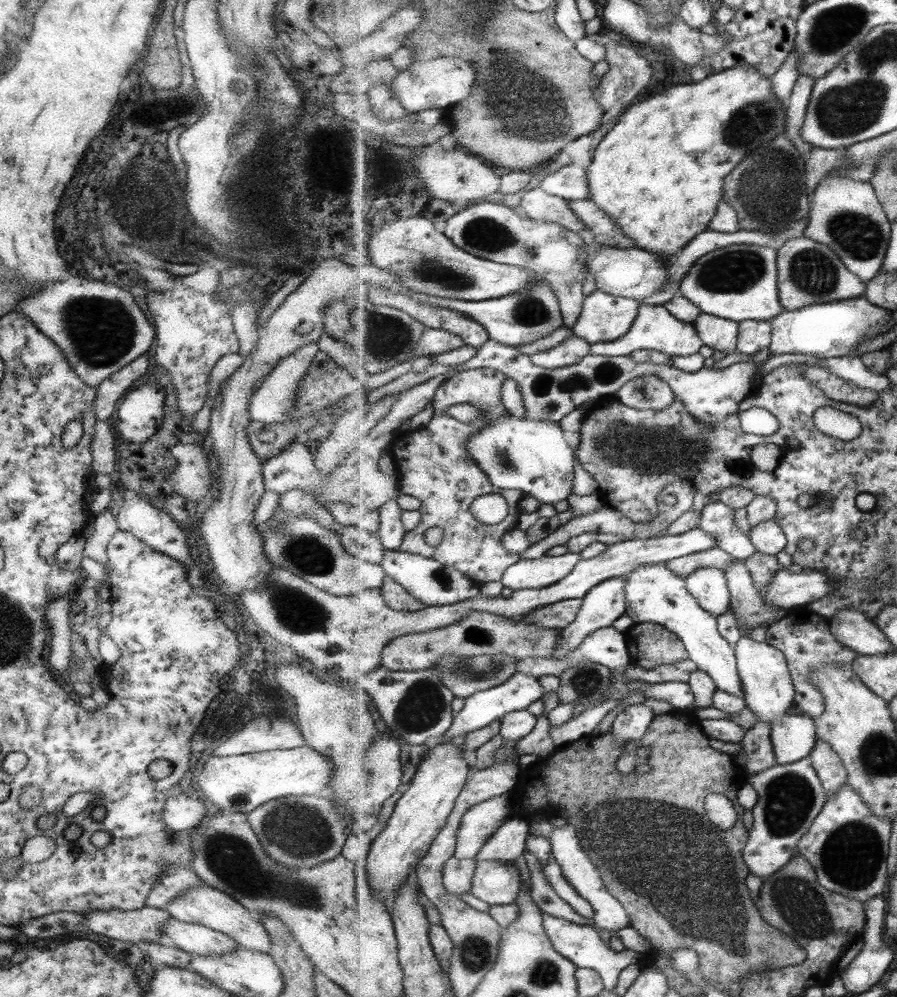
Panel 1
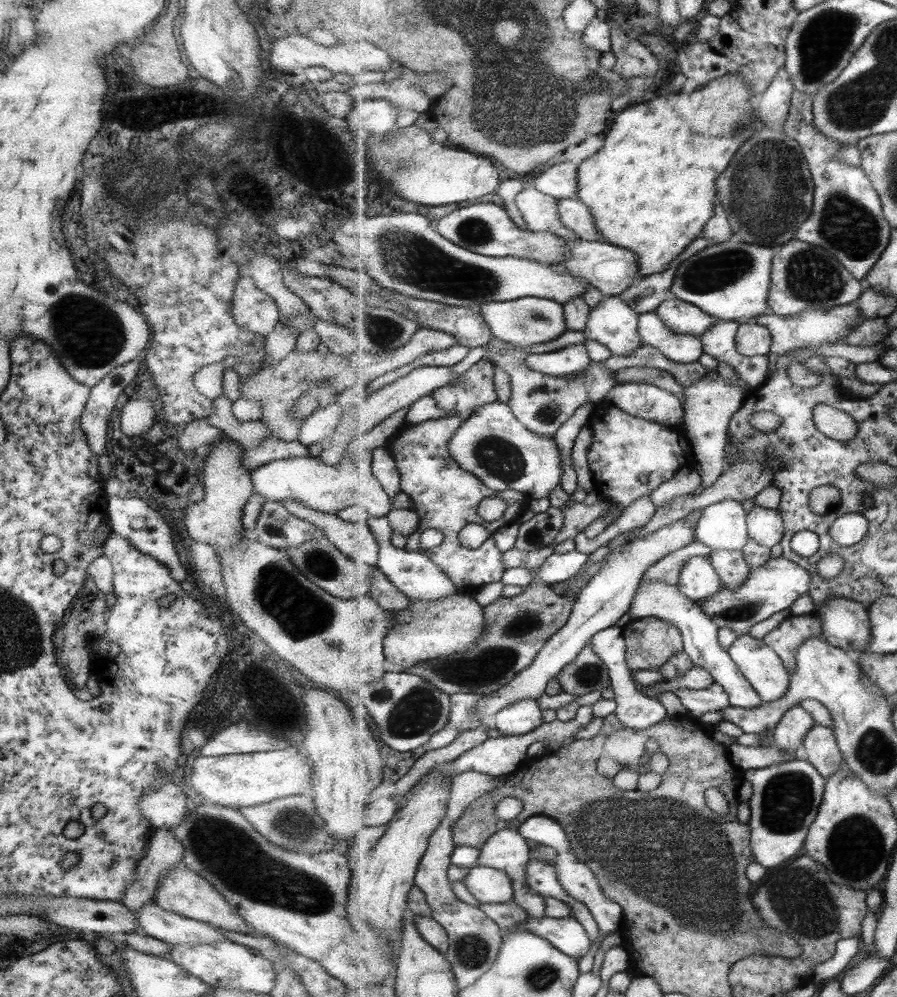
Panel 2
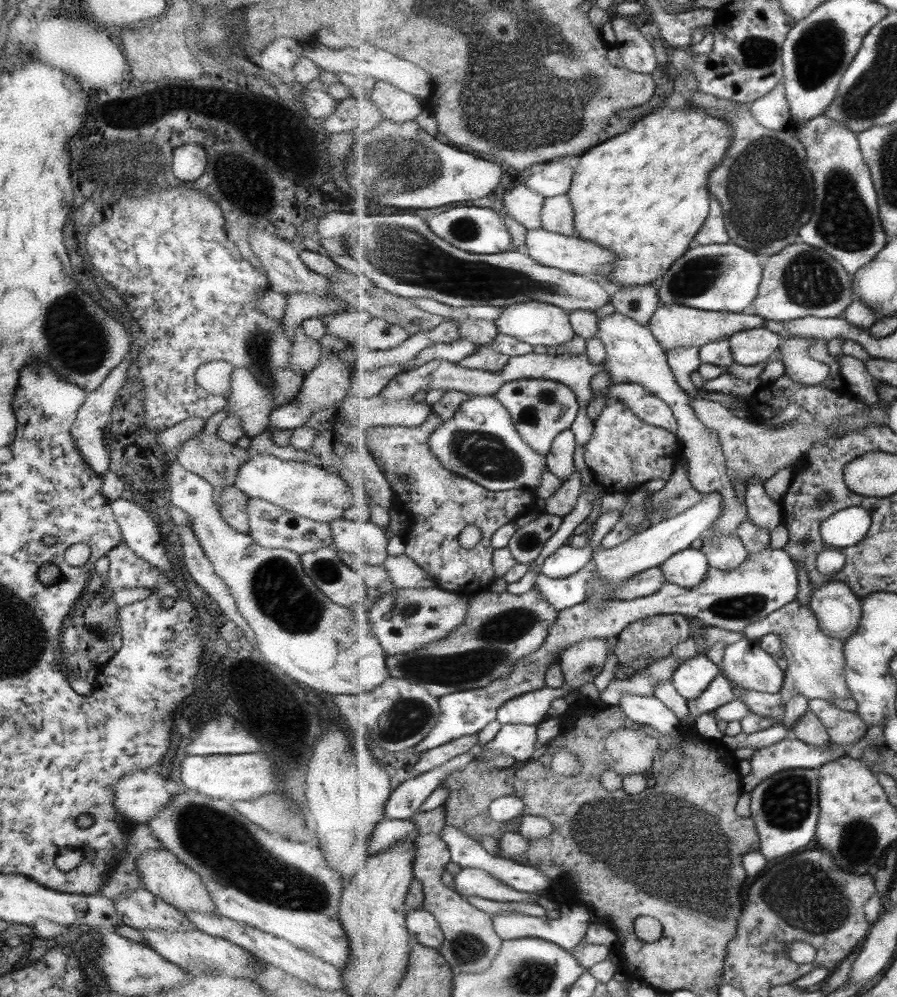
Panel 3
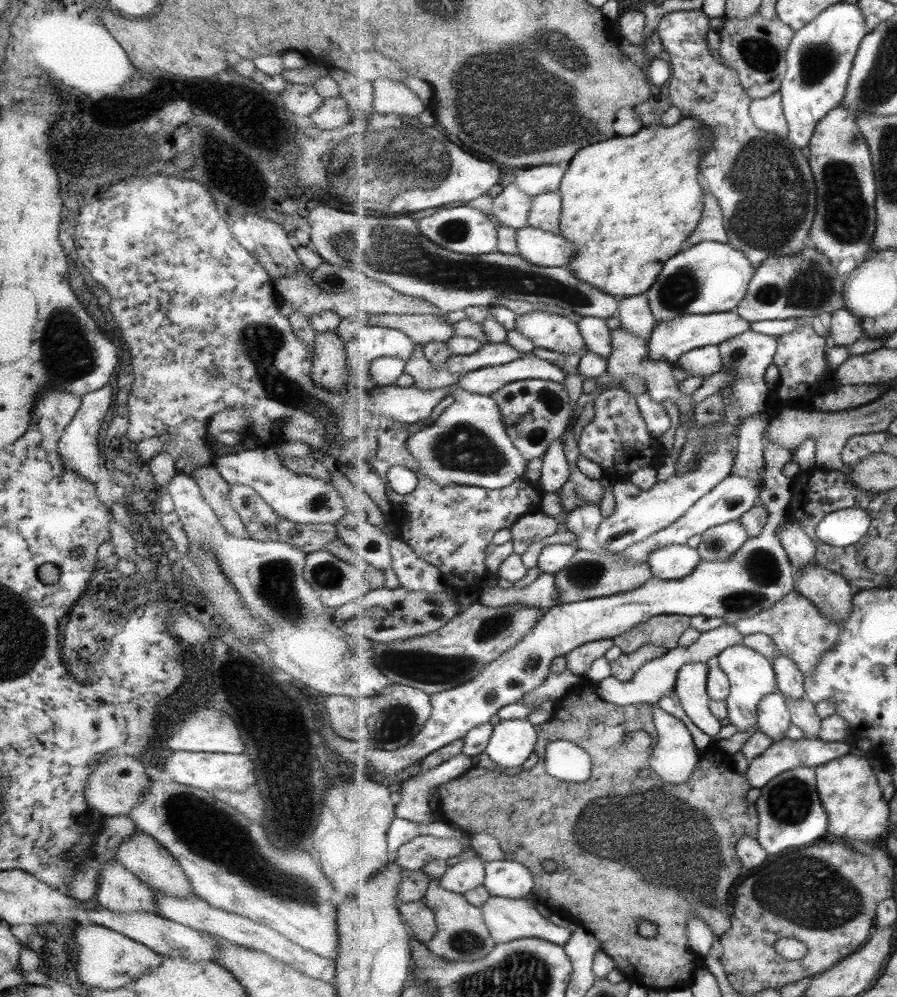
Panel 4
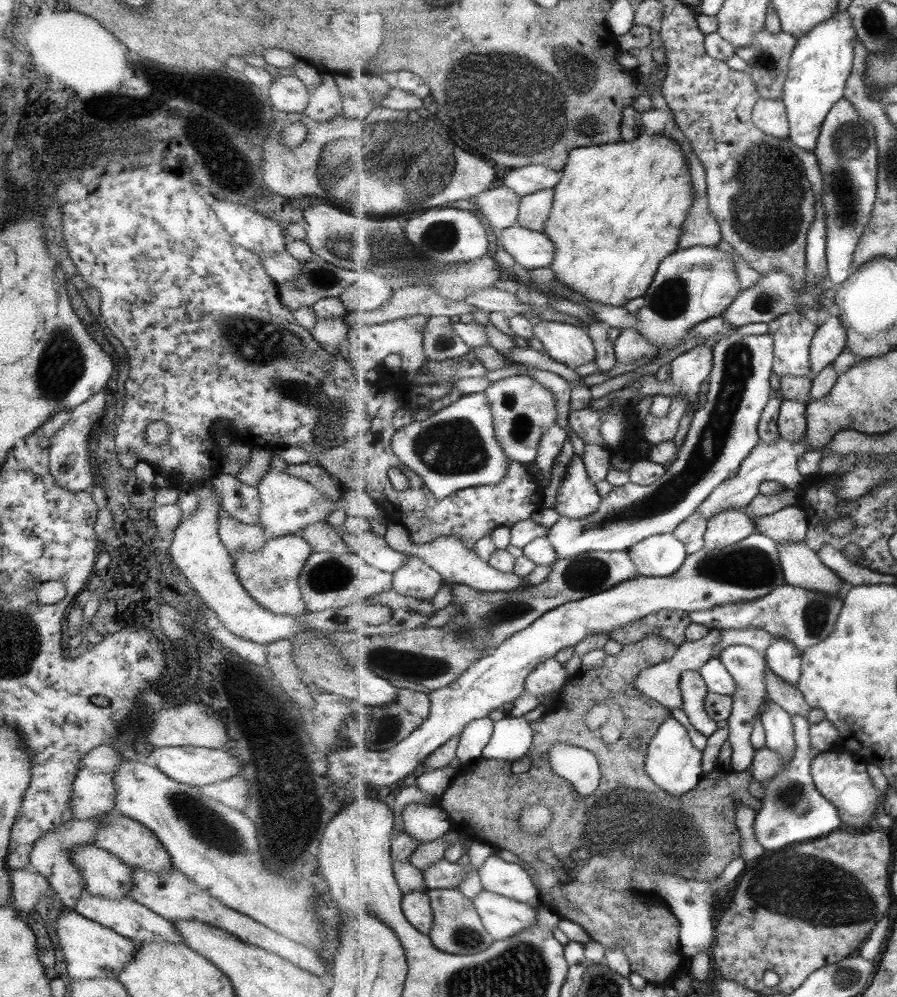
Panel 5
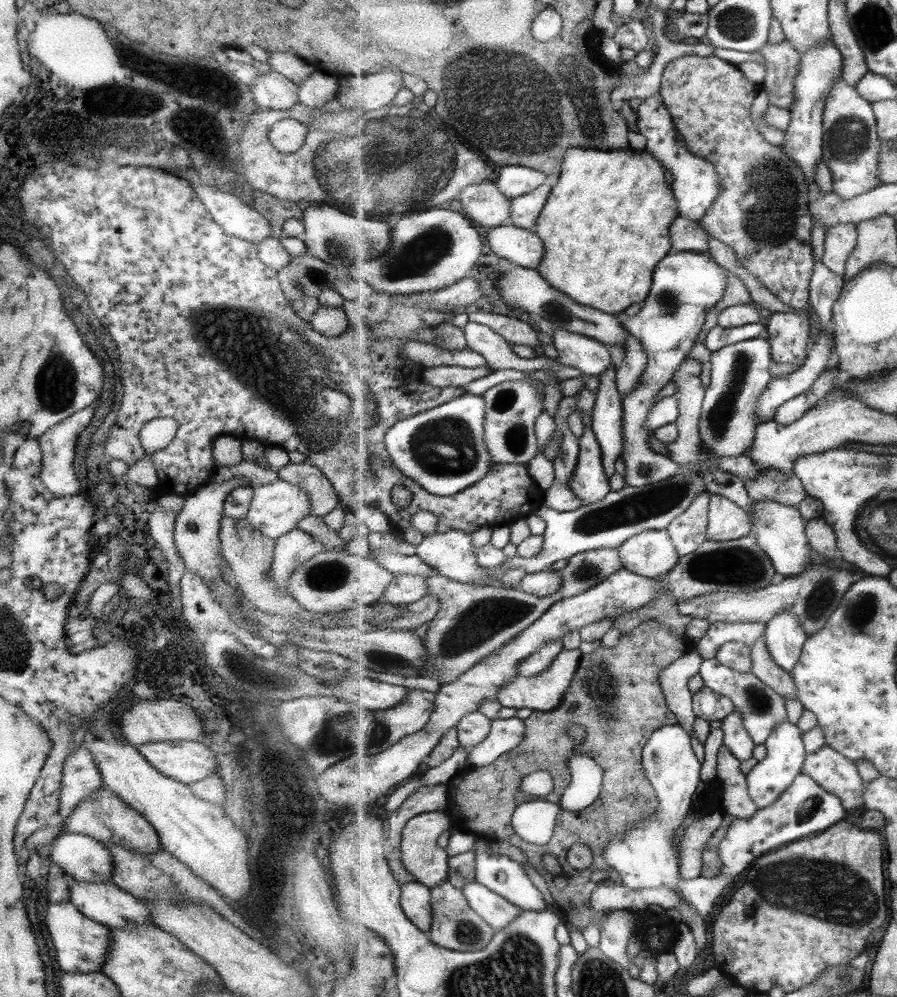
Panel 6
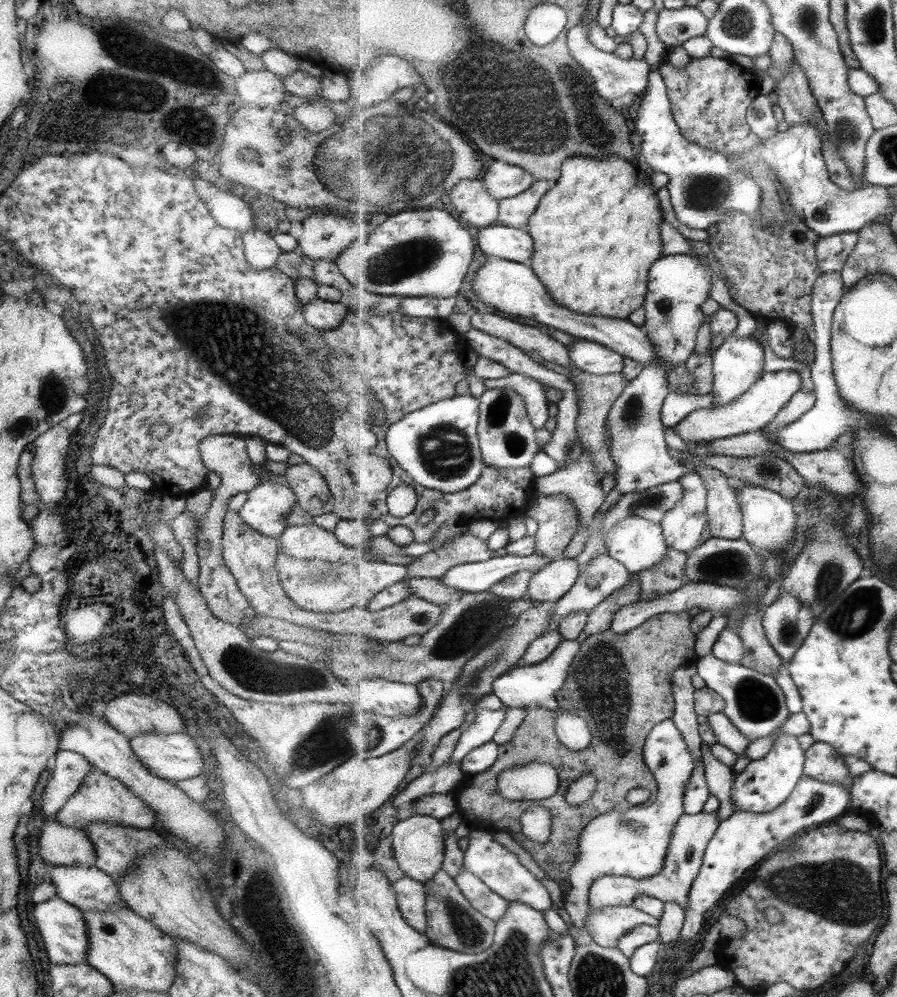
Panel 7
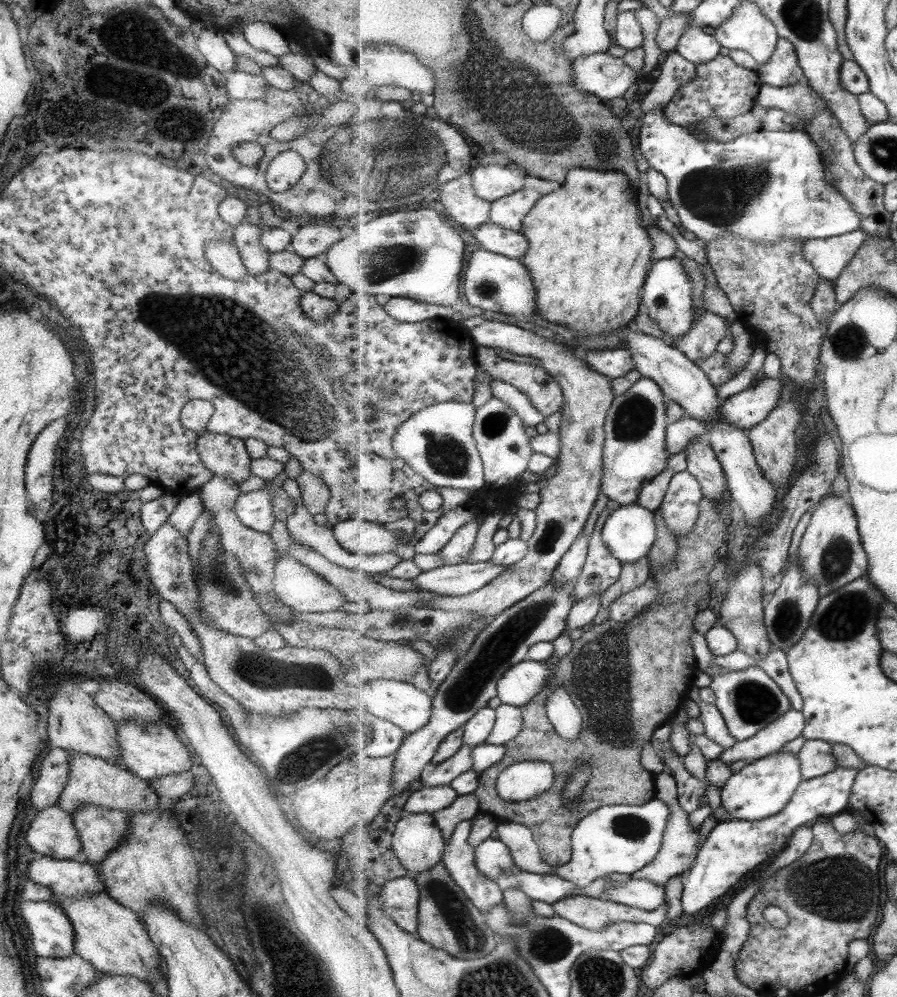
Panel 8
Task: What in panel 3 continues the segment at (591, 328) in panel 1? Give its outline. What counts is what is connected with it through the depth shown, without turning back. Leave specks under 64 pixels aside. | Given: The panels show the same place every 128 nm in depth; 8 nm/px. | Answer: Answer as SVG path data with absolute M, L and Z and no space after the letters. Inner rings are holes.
M615 311L601 319L601 332L598 338L606 347L605 371L611 377L612 382L607 388L595 392L595 397L607 398L609 390L617 384L637 383L645 386L647 390L651 390L655 396L669 404L679 423L679 430L676 435L681 442L680 455L687 458L690 464L688 470L690 483L695 490L703 494L719 491L723 500L722 515L714 522L713 527L709 527L702 534L701 539L705 541L714 534L737 532L738 528L748 519L748 511L747 506L741 504L734 494L735 486L731 484L731 479L727 473L727 461L725 461L718 432L708 428L706 423L695 415L695 409L691 408L691 396L687 395L687 391L676 381L677 379L669 367L666 352L652 334L650 326L641 326L633 318Z

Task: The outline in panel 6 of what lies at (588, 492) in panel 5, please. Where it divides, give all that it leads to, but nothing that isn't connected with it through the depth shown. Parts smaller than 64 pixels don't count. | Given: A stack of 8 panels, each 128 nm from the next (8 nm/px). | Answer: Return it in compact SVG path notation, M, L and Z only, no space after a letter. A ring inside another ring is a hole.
M562 426L564 430L564 436L562 437L563 444L559 456L556 456L557 460L554 461L554 466L556 469L557 480L555 480L554 485L549 489L544 491L543 504L550 506L554 509L559 509L559 512L573 512L584 506L584 500L571 488L571 479L575 477L575 471L577 471L577 464L580 458L580 439L571 432L568 428Z

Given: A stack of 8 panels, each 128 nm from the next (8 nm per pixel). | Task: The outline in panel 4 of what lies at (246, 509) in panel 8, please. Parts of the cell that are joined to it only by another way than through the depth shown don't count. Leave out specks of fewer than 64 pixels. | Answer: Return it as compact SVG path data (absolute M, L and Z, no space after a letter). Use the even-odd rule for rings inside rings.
M223 430L215 435L215 440L228 446L238 447L235 452L216 457L212 466L228 484L239 483L252 488L275 512L277 517L298 523L335 524L346 513L340 492L330 481L307 474L295 474L281 464L275 446L239 447L244 435L233 430Z

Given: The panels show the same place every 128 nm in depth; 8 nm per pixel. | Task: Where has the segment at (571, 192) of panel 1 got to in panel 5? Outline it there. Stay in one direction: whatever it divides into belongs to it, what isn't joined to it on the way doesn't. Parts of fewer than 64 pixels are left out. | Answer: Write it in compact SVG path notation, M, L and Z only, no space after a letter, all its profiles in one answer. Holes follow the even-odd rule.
M531 164L523 168L512 168L505 177L504 184L519 196L525 197L535 192L555 188L563 178L564 169L553 170L543 164Z

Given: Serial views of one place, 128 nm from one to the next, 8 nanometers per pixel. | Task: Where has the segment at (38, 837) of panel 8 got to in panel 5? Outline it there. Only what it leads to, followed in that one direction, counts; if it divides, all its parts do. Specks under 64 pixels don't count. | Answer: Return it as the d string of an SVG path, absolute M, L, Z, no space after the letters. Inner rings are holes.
M93 845L75 847L70 859L83 878L84 890L91 896L102 896L113 900L128 896L131 872L110 852Z

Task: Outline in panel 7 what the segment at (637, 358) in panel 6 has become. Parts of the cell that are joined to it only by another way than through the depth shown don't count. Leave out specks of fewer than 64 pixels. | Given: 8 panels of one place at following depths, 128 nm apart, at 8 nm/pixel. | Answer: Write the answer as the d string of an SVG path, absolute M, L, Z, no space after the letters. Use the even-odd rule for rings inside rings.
M485 311L476 312L471 315L471 322L472 322L473 328L477 328L477 330L483 330L483 332L487 332L487 334L491 334L491 336L497 336L497 338L503 338L505 340L508 340L509 342L511 342L511 344L513 344L513 346L517 346L517 348L521 348L521 350L523 350L523 352L525 352L525 354L530 355L531 352L537 352L537 354L539 354L539 356L541 356L541 358L547 360L548 362L559 364L559 366L562 366L562 367L570 367L570 368L573 367L574 369L578 370L578 374L571 376L570 379L573 380L574 386L576 388L577 404L579 406L579 414L580 414L578 416L578 438L582 444L583 453L585 451L589 451L593 455L593 464L595 464L595 470L597 470L597 474L599 474L600 477L607 476L607 474L615 474L615 471L617 471L617 464L615 464L615 460L613 460L613 458L612 458L609 443L607 443L606 422L608 421L608 416L610 415L611 410L613 409L613 405L615 405L615 402L623 395L623 392L625 392L625 389L627 389L627 386L630 384L630 380L627 380L625 373L617 372L617 374L607 374L606 376L596 376L591 373L581 371L581 369L577 369L577 367L575 367L575 365L573 365L573 361L571 361L571 350L569 350L569 348L565 344L562 344L561 342L557 342L557 340L555 340L555 338L552 338L552 336L549 336L549 334L543 334L543 332L541 332L541 330L538 330L537 328L535 328L533 326L526 326L525 324L518 324L517 322L513 322L513 320L507 320L507 318L504 318L503 316L499 316L497 314L486 313Z

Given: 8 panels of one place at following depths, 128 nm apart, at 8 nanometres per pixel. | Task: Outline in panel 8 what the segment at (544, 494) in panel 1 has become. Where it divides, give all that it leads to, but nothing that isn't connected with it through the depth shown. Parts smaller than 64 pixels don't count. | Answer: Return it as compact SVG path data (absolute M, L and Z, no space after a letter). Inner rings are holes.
M443 402L411 416L394 434L394 449L423 479L436 487L479 490L486 485L484 463L474 437L478 408L472 402Z

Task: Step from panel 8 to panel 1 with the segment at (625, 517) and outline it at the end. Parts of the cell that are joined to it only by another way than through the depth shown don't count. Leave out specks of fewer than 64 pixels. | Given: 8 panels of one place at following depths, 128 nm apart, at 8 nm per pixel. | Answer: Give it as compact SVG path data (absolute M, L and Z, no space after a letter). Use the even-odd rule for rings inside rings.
M699 568L687 577L687 588L703 609L715 617L732 609L726 572L718 568Z

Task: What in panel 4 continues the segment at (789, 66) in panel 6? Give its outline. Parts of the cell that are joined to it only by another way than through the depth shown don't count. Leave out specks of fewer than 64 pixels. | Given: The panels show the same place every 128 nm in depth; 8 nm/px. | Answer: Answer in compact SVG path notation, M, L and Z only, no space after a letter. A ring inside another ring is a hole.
M757 11L744 19L725 20L717 33L720 35L720 63L738 72L742 87L753 100L774 95L780 90L788 71L787 49L795 36L794 28L778 16L767 20Z

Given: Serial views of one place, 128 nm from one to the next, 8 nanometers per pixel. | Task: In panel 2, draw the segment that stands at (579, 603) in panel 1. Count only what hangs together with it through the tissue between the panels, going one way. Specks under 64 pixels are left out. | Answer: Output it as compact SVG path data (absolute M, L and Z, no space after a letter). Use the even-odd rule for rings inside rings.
M603 498L592 505L567 501L560 508L564 512L565 522L562 531L552 542L551 547L542 548L537 552L513 549L504 553L504 561L508 569L518 566L528 568L534 574L536 581L518 595L510 598L499 597L483 608L486 631L474 644L474 647L459 654L445 656L443 659L427 660L424 664L421 663L420 666L416 664L405 671L432 682L438 689L447 692L448 695L459 694L460 692L486 695L498 691L499 688L513 680L519 672L529 668L534 663L545 643L571 619L576 603L576 600L569 602L551 590L549 584L545 584L538 578L540 566L552 555L552 548L555 548L557 544L561 544L563 540L569 540L569 538L574 539L595 520L613 513Z

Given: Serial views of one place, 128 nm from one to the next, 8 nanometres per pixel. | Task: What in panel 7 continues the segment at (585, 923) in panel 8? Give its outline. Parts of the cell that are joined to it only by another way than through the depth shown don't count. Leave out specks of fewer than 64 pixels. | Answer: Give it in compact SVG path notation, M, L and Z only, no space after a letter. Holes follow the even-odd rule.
M590 906L586 928L595 943L603 948L617 948L619 941L637 926L659 926L660 919L633 906L604 906L594 910Z

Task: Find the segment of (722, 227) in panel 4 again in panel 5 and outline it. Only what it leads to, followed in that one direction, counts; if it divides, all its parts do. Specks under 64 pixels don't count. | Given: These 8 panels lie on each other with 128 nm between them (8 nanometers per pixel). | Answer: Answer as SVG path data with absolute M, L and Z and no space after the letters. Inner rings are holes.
M673 117L671 122L667 122L667 128L662 133L665 136L669 136L671 140L675 140L675 143L679 144L679 146L682 146L685 151L685 161L687 161L691 178L693 178L694 207L691 208L690 216L687 217L684 224L679 249L685 250L694 246L716 247L718 244L721 244L723 233L721 225L710 207L705 167L689 147L678 125L674 123Z

